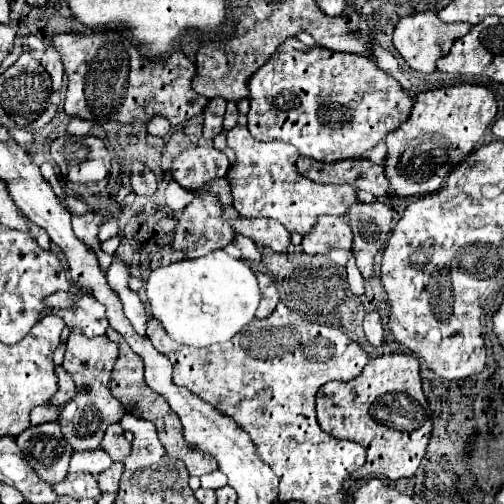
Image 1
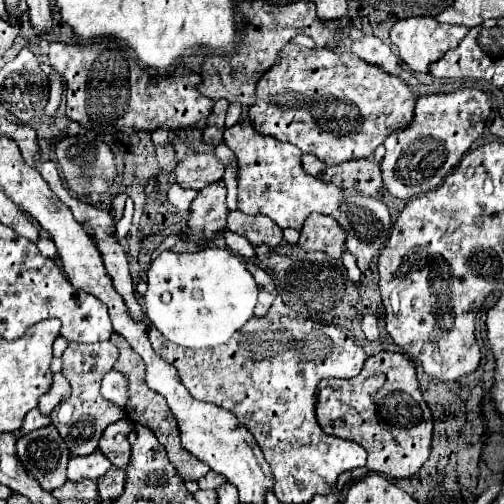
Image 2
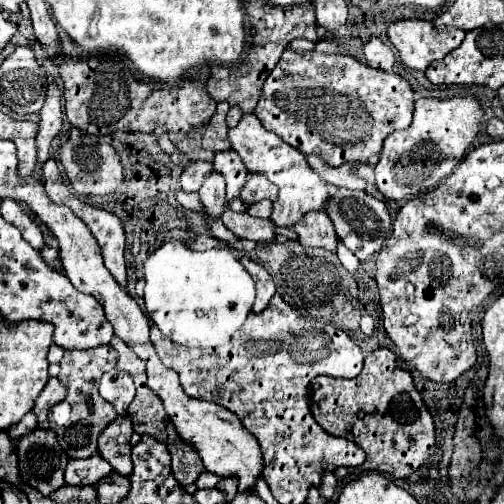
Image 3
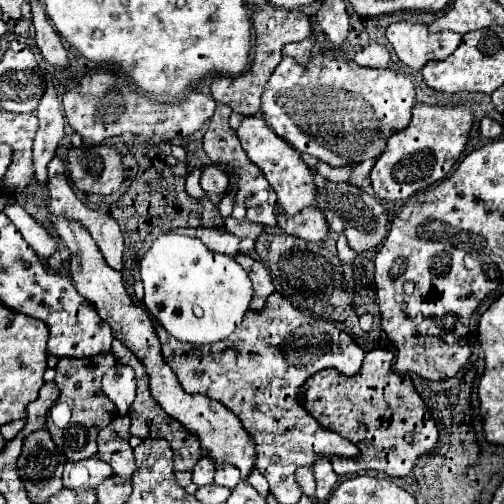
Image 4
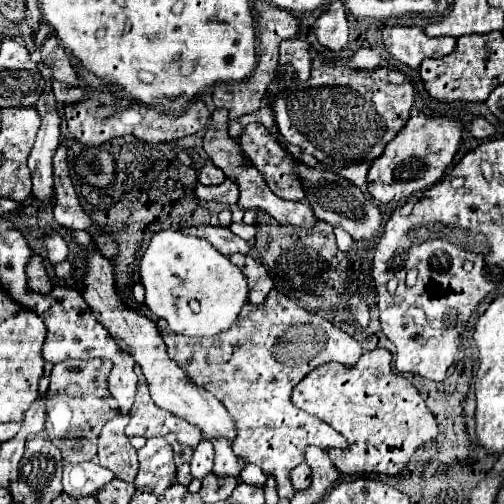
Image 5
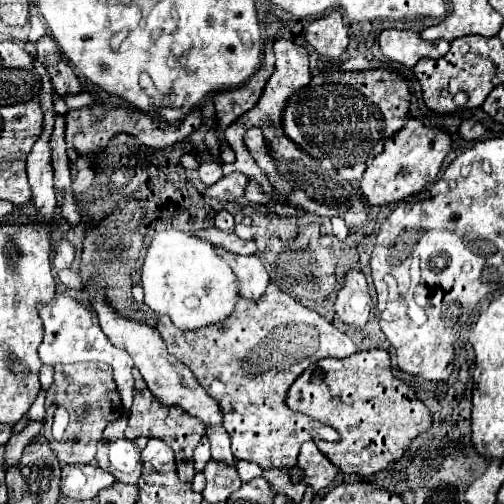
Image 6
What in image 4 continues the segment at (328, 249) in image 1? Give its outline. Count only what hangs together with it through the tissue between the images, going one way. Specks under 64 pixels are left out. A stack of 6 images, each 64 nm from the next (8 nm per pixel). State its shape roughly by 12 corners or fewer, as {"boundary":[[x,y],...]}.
{"boundary":[[306,208],[278,226],[306,242],[328,240],[320,208]]}

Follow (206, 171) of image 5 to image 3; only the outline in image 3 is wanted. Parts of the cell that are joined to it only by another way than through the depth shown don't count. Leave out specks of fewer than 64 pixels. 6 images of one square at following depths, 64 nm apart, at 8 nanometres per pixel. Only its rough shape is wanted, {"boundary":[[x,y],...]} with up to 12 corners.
{"boundary":[[220,172],[204,180],[200,204],[206,216],[222,218],[226,182]]}

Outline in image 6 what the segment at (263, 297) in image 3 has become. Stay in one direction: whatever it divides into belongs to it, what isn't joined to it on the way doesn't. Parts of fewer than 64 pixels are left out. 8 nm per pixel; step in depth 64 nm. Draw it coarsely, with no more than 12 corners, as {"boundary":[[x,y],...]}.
{"boundary":[[216,248],[236,270],[240,292],[260,300],[270,276],[258,256],[240,256]]}

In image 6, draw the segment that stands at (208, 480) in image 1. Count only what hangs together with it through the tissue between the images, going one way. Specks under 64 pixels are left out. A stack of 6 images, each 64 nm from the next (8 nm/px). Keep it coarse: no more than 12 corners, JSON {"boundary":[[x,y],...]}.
{"boundary":[[208,438],[194,450],[194,470],[202,472],[210,460]]}

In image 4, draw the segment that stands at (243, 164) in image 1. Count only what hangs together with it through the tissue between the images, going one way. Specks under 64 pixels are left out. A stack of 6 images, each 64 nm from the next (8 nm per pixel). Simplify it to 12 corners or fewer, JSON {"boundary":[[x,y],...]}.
{"boundary":[[260,116],[236,136],[292,218],[316,204],[316,182],[302,154]]}

